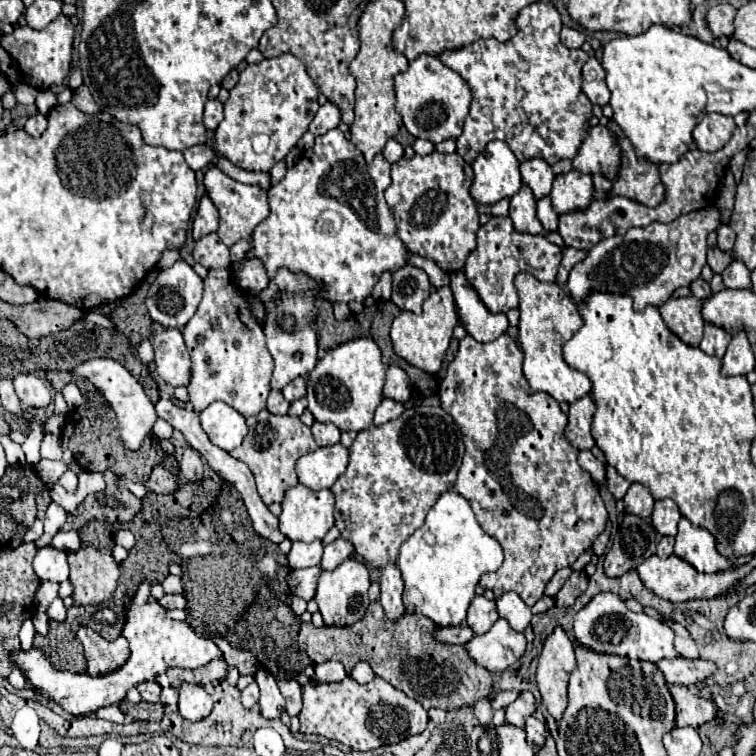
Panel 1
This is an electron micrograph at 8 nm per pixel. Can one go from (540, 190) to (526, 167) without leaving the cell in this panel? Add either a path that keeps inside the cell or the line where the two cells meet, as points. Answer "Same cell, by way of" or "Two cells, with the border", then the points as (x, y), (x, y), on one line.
Same cell, by way of (531, 176)

